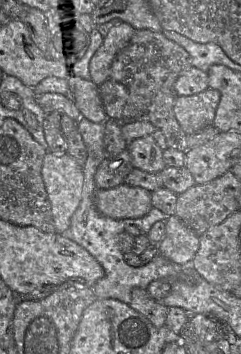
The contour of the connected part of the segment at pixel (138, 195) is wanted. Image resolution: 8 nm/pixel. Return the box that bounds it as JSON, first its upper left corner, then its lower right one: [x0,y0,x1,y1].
[94,184,153,220]

